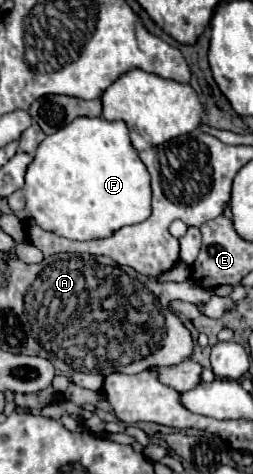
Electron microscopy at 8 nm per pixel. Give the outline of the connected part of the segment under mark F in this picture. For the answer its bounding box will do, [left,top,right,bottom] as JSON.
[24,117,150,241]

